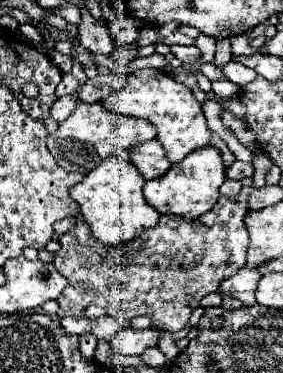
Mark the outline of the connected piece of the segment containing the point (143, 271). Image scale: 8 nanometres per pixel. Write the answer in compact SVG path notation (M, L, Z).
M258 176L254 186L242 188L238 202L220 196L212 210L208 210L202 218L186 222L180 216L160 216L158 224L150 230L122 246L104 246L94 240L86 222L78 220L66 234L58 238L60 250L54 254L52 264L56 270L68 280L70 286L58 296L58 316L72 316L72 318L88 318L96 320L100 316L114 316L118 322L128 322L134 316L150 316L152 327L168 332L178 332L190 320L192 310L200 304L200 300L208 294L218 292L222 280L234 276L240 268L246 266L246 250L250 244L244 216L248 212L248 194L254 188L264 186L264 180Z

